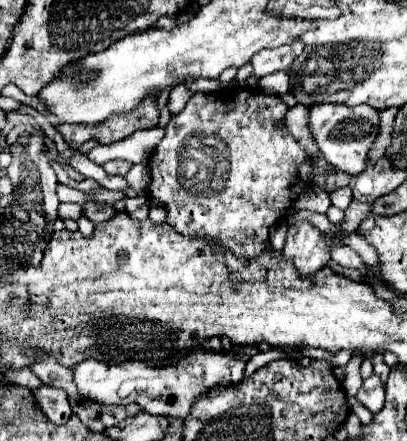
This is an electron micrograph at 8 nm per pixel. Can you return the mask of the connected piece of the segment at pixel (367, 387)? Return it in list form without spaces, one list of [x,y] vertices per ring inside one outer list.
[[[373,374],[371,378],[363,380],[359,392],[357,392],[357,400],[367,408],[371,410],[373,414],[377,414],[381,408],[383,408],[383,402],[385,402],[385,388],[381,384],[381,380]]]

